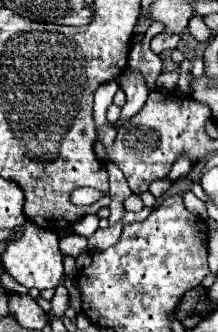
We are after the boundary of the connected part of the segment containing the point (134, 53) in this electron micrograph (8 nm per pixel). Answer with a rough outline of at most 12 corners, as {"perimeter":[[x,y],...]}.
{"perimeter":[[150,25],[138,49],[129,53],[128,67],[142,74],[150,91],[162,72],[159,55],[150,49],[152,38],[164,31]]}

